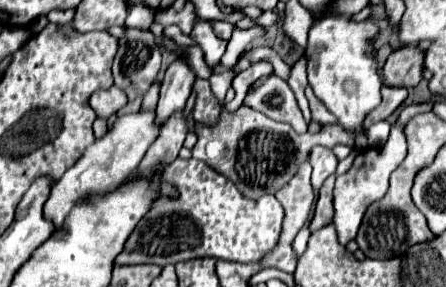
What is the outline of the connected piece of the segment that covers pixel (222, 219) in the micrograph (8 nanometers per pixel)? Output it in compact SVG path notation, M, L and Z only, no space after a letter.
M174 159L164 169L164 179L176 185L180 197L178 199L158 199L150 213L136 225L134 233L124 245L124 251L116 257L118 265L138 265L138 263L154 263L154 265L168 265L178 261L188 261L196 257L214 257L214 259L228 259L228 261L260 261L268 251L274 249L278 243L280 227L284 209L274 195L262 195L262 199L246 199L236 185L226 179L222 173L214 171L206 163L198 159Z

